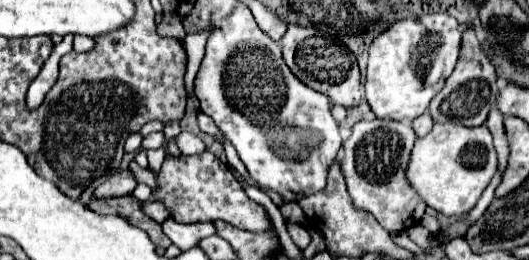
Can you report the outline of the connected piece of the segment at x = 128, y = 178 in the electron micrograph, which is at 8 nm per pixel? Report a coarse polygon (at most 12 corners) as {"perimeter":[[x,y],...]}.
{"perimeter":[[127,172],[111,174],[93,196],[131,194],[137,186]]}

